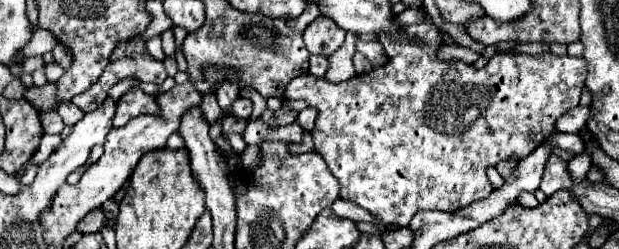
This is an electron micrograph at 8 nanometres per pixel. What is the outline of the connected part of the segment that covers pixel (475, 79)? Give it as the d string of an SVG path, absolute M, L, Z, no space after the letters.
M422 22L416 26L408 26L406 34L410 38L420 38L424 42L424 48L418 48L414 44L402 44L402 42L392 42L390 38L386 38L384 34L382 44L388 52L388 64L374 68L368 74L358 74L346 82L328 82L326 78L316 78L312 74L302 74L298 78L294 78L286 90L284 90L284 98L288 100L306 100L308 106L314 106L318 110L318 120L316 120L316 128L312 130L312 138L316 144L316 152L322 154L322 158L326 160L330 172L336 176L336 180L340 182L340 198L342 200L350 200L362 208L366 208L382 226L408 226L412 216L418 210L442 210L442 212L454 212L460 210L464 206L468 206L470 202L484 198L486 194L492 192L492 184L486 178L486 168L488 166L496 166L496 162L500 160L508 160L512 156L516 158L526 158L536 146L540 146L544 140L548 140L548 136L554 132L554 122L558 116L566 114L570 108L576 108L584 90L584 82L586 82L586 62L584 58L574 58L574 56L556 56L552 52L542 52L542 54L496 54L484 70L476 70L470 64L462 62L462 60L452 60L452 62L440 62L436 60L436 50L442 44L436 28L430 22Z

